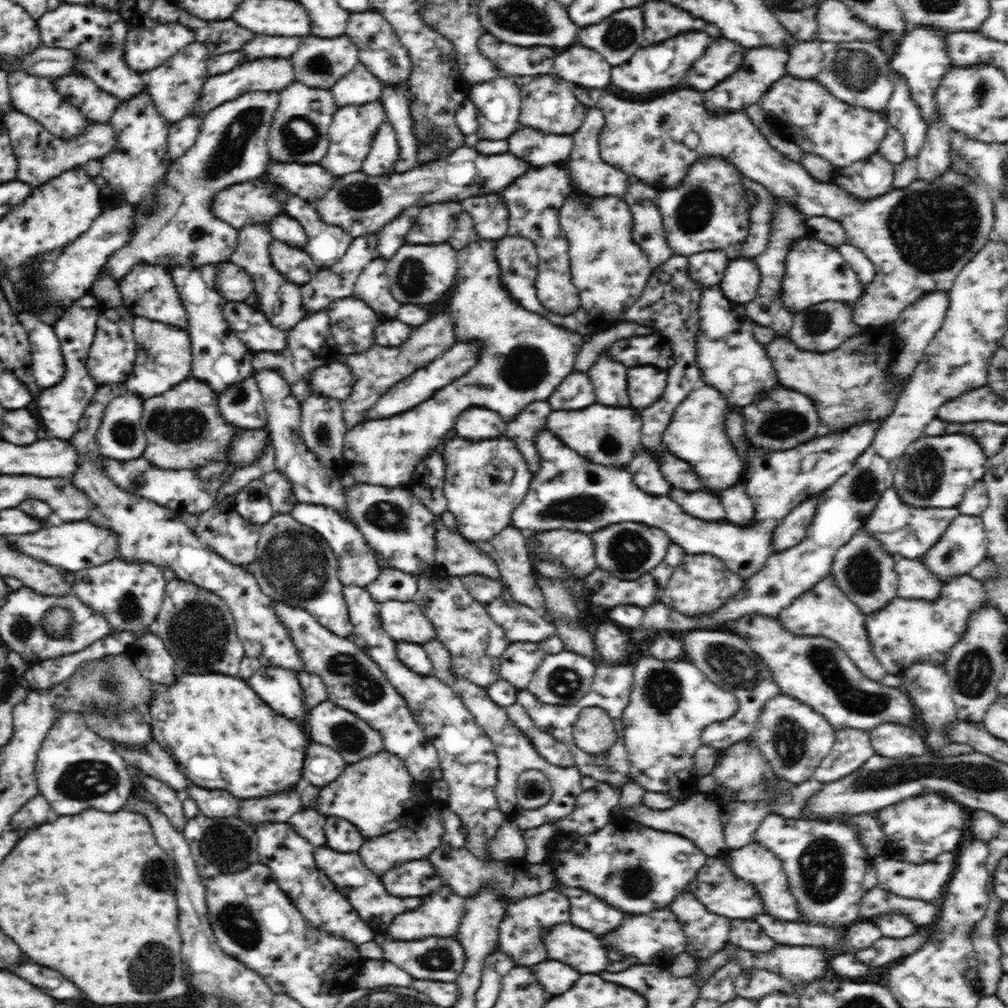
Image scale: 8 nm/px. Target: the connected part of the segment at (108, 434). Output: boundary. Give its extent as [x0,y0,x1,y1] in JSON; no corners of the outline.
[96,392,147,461]

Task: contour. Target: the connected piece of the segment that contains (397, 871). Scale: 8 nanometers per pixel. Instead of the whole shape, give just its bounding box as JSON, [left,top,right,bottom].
[380,859,445,898]

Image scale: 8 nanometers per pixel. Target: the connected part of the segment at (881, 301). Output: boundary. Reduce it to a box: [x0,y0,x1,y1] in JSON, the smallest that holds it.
[575,88,995,330]

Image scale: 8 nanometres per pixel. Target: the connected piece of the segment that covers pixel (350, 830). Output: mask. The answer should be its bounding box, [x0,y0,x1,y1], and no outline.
[325,816,366,852]

